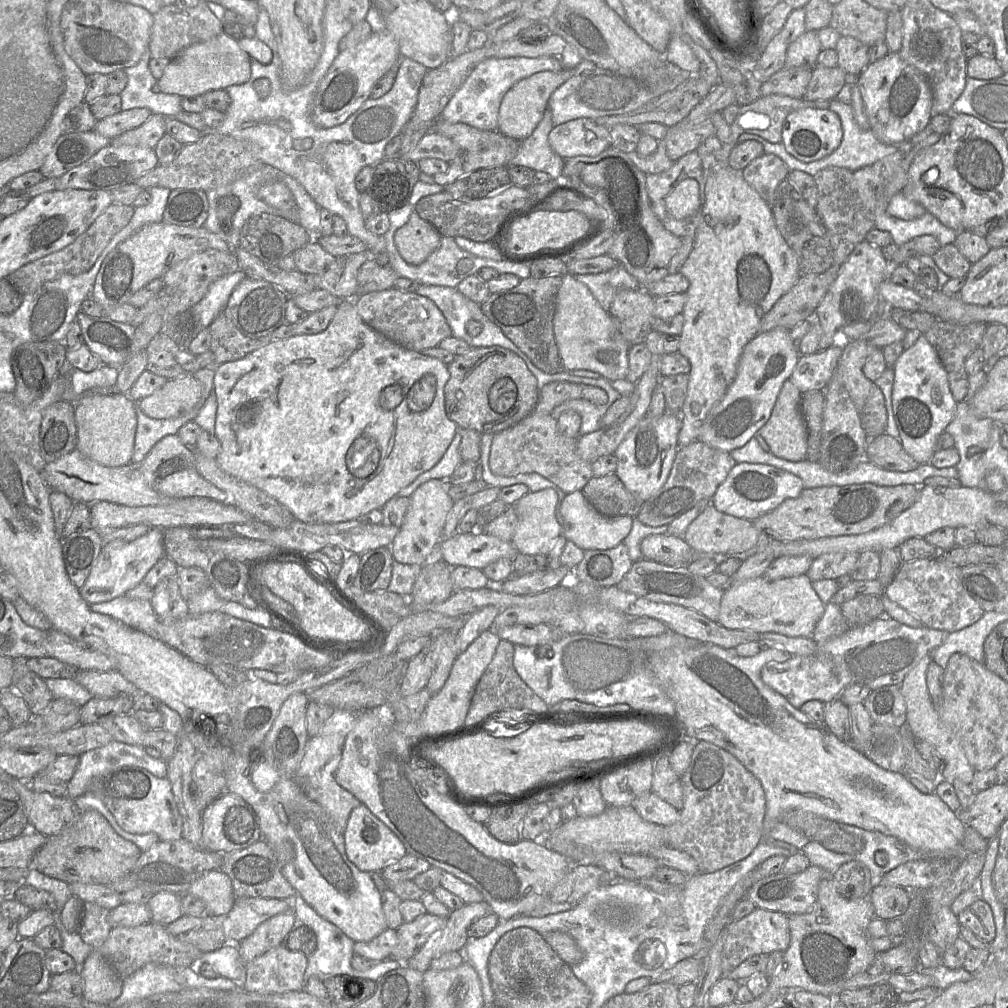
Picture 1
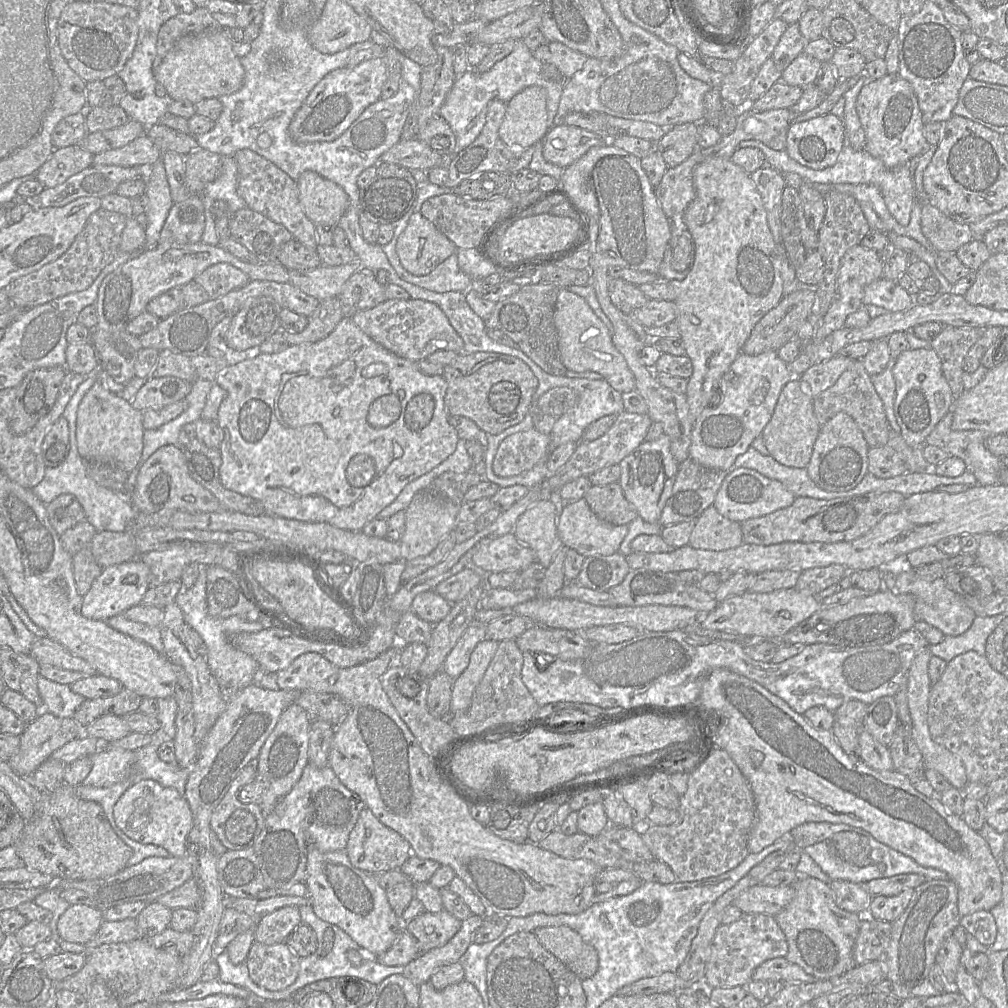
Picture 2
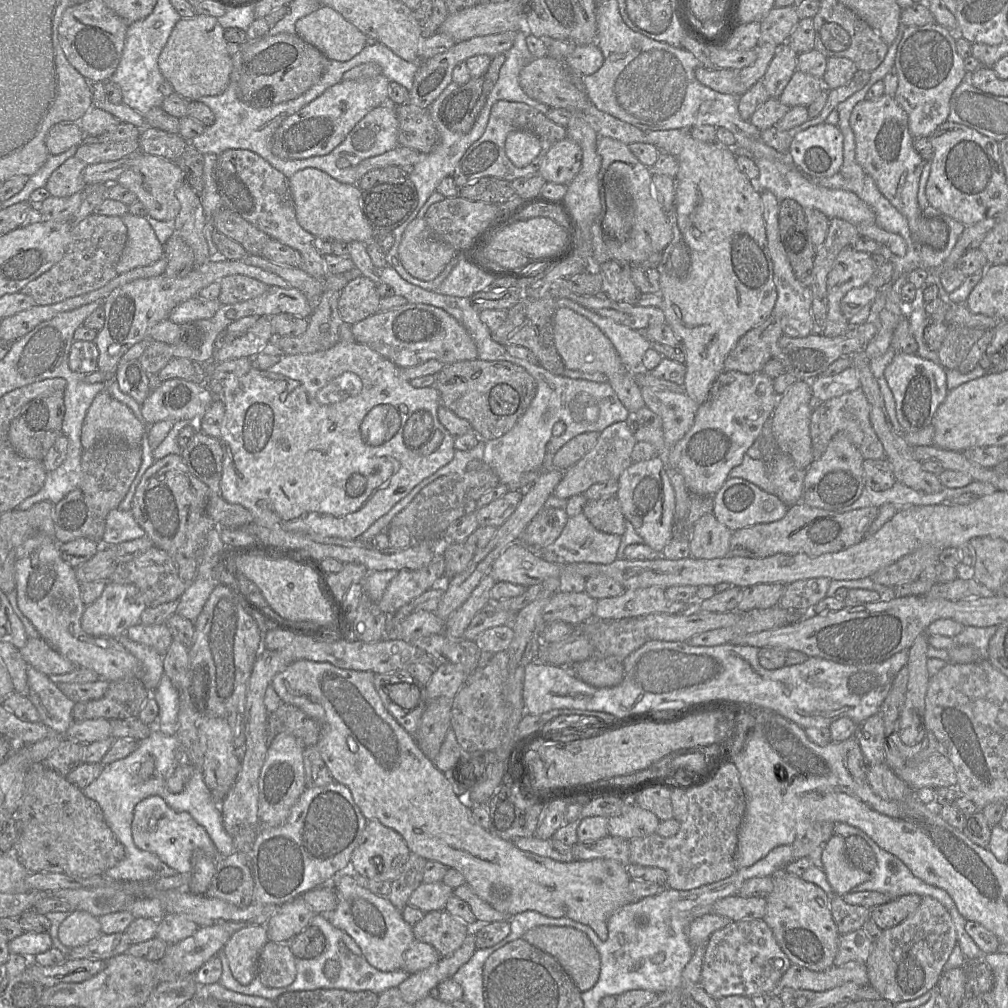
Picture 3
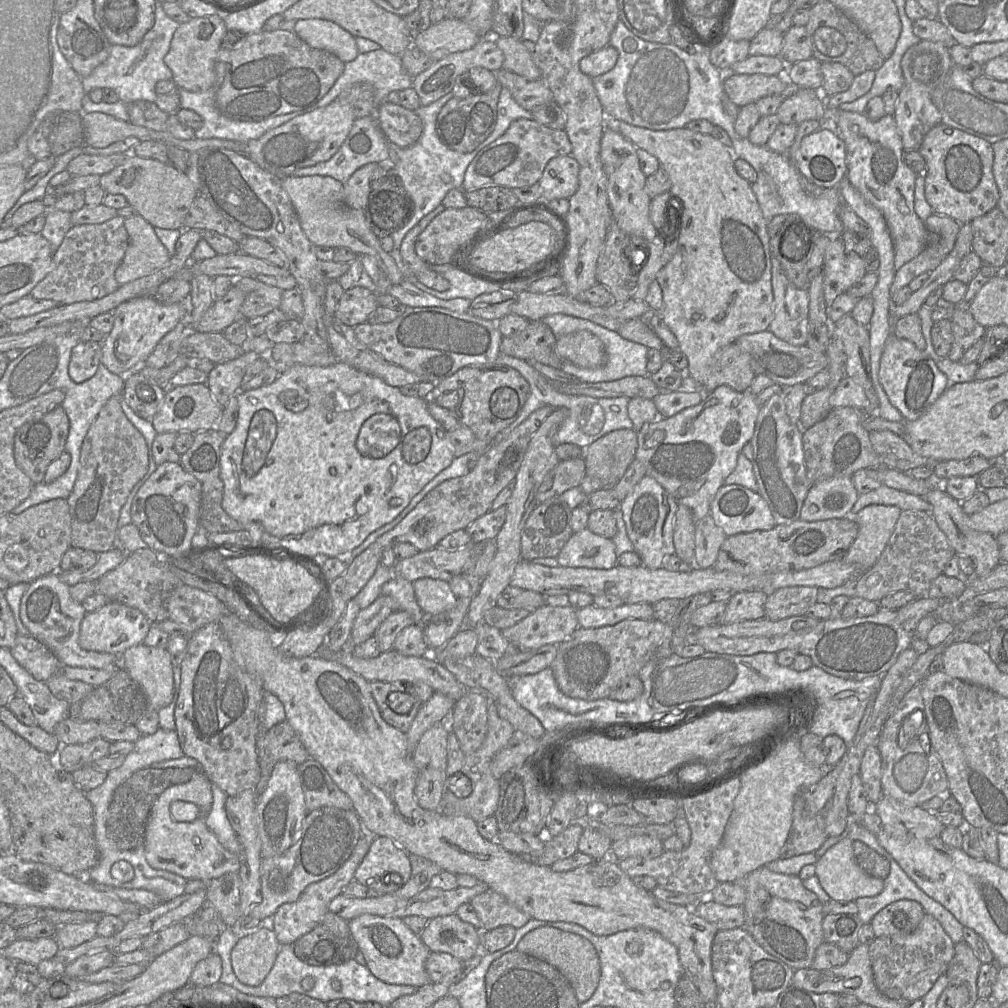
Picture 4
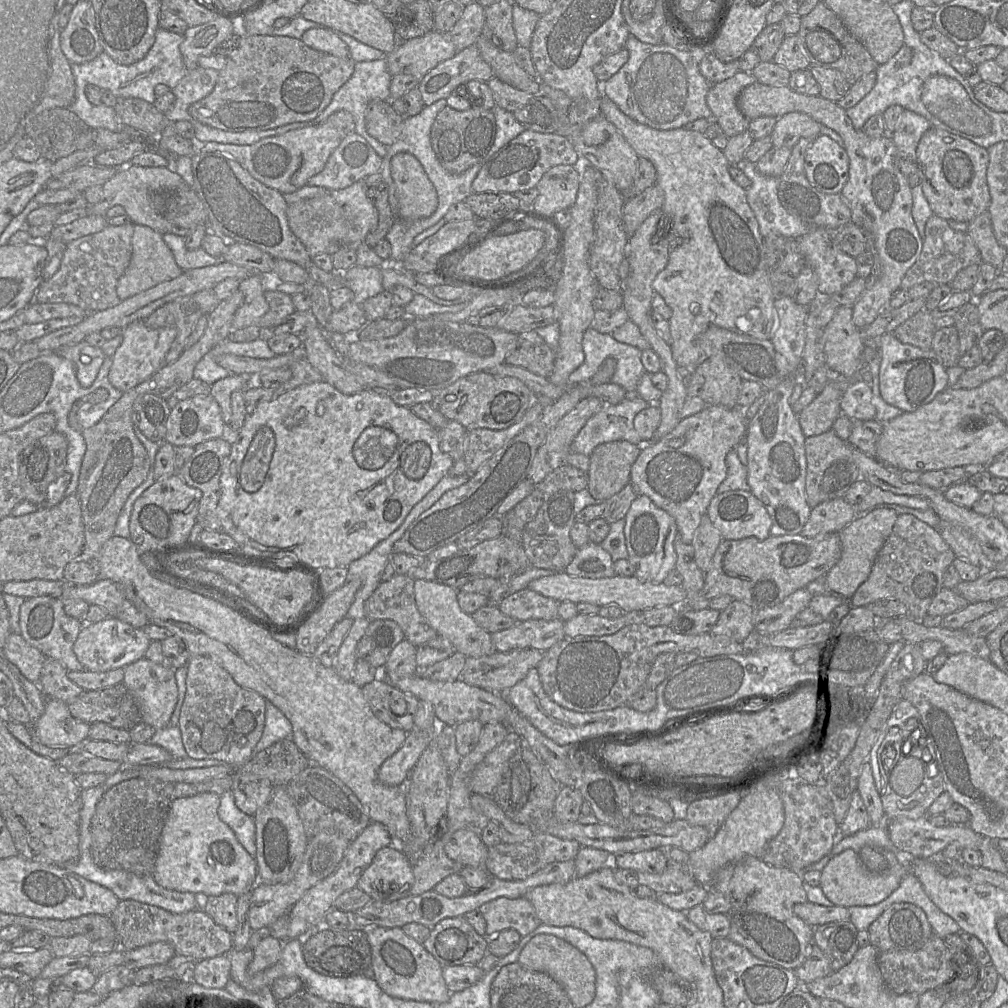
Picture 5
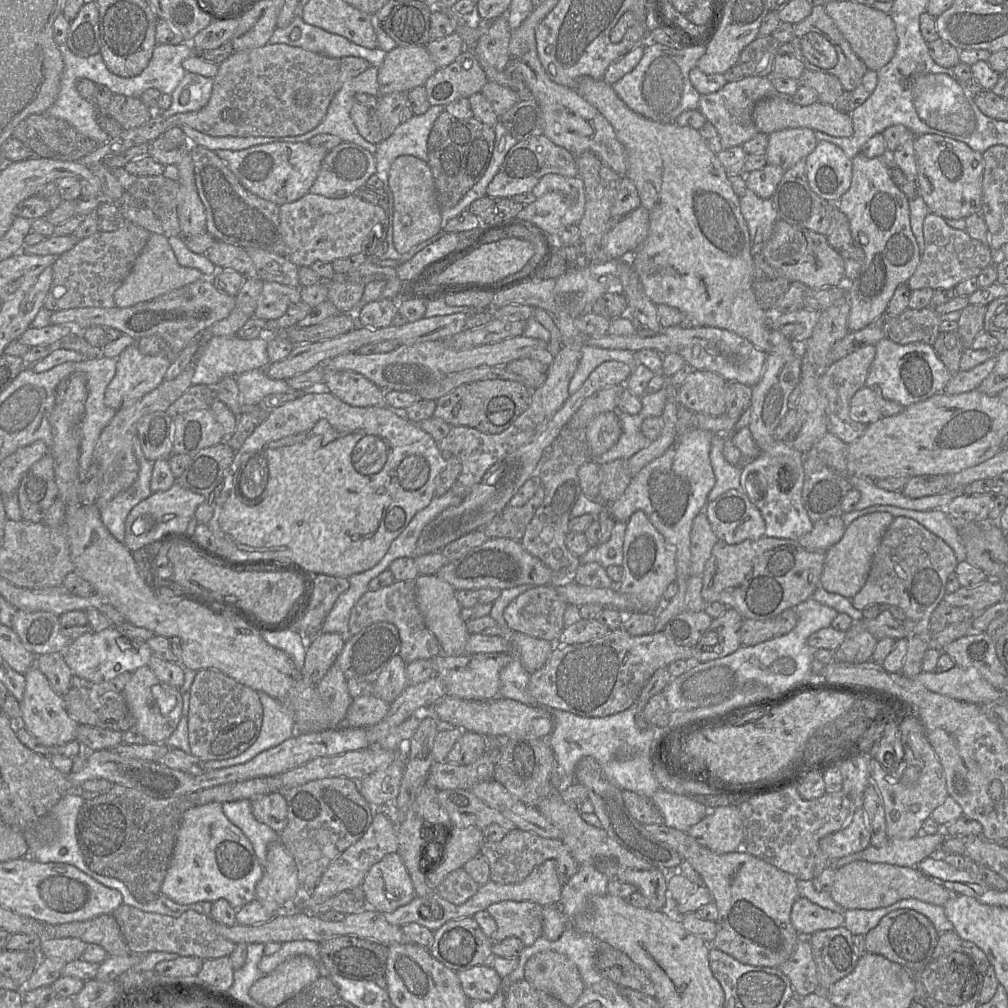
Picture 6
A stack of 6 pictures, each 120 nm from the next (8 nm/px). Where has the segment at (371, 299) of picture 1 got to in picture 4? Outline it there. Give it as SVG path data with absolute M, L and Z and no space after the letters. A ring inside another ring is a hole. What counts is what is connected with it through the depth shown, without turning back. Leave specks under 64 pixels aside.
M439 307L409 308L385 324L362 323L353 328L356 338L385 361L437 385L467 366L493 365L503 339L497 322Z

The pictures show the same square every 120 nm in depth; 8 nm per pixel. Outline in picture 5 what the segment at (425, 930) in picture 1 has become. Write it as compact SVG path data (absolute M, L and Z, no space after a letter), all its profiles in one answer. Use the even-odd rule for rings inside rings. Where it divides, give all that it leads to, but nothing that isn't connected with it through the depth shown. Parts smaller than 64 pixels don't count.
M464 917L445 918L430 931L424 948L442 967L473 965L488 952L490 938L479 935Z

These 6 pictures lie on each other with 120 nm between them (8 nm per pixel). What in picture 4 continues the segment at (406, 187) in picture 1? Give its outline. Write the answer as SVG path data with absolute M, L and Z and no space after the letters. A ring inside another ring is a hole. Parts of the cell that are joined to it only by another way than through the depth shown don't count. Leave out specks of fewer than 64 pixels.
M393 169L380 181L371 182L364 215L368 227L380 239L401 229L413 214L413 202Z

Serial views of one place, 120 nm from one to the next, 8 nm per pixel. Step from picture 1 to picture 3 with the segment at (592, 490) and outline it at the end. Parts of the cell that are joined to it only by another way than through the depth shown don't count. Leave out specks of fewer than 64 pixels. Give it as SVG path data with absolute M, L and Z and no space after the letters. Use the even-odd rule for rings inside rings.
M617 497L602 500L588 500L583 513L598 530L622 536L625 532L625 517Z

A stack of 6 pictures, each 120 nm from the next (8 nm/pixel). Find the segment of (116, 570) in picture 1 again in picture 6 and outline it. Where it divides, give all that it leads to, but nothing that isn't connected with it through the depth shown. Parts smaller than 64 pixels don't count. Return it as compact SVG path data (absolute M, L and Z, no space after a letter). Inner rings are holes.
M111 626L100 632L85 633L71 641L64 652L64 659L73 676L102 683L124 672L132 673L142 666L148 666L151 655L152 651L146 641L128 638L115 626Z

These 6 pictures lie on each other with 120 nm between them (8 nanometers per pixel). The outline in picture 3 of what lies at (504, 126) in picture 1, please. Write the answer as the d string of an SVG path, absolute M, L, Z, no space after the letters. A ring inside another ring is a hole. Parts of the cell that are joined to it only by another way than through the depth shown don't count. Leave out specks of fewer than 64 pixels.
M515 130L508 134L505 152L510 161L518 168L529 165L540 153L538 137L530 130Z

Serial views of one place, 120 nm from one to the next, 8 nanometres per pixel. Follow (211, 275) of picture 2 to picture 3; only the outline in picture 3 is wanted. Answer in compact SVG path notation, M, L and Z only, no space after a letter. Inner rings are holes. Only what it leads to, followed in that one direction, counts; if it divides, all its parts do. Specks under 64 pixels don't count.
M230 275L220 280L221 292L218 300L222 305L235 304L262 295L268 285L249 276Z

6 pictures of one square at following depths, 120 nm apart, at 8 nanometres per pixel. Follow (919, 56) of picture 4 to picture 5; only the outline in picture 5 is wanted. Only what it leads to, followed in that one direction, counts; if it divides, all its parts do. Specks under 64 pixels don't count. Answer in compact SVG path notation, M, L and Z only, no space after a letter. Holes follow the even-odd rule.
M904 109L892 133L897 156L916 161L916 150L920 138L930 128L931 124L924 116Z

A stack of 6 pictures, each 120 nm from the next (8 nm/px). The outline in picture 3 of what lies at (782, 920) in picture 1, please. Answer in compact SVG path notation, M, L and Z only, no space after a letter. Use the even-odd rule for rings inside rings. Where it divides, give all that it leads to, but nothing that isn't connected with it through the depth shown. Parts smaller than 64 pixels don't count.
M763 919L732 921L710 936L703 959L700 984L715 1000L732 995L752 998L763 993L773 994L777 991L777 984L790 965L789 958L779 947L772 930Z

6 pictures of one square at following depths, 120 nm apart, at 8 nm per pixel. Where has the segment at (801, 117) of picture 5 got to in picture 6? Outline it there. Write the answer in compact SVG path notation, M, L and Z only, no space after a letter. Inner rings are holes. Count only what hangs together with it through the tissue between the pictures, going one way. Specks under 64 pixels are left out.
M786 128L769 135L764 155L767 164L780 166L785 171L815 149L818 141L814 130L809 128Z

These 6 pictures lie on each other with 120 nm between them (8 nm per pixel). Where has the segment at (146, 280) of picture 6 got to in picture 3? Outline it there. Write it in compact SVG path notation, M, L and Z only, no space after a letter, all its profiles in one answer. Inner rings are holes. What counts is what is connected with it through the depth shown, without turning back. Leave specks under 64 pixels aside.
M126 213L121 218L127 227L127 241L116 266L117 274L149 266L163 258L163 245L146 217Z

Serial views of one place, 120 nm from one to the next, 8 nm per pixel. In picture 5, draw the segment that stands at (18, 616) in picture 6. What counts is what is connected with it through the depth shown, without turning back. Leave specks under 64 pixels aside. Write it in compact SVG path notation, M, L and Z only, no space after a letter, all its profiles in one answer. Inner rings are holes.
M51 596L27 598L20 607L19 624L22 637L46 658L60 662L68 671L86 671L73 651L73 645L84 624L65 613L62 599Z

